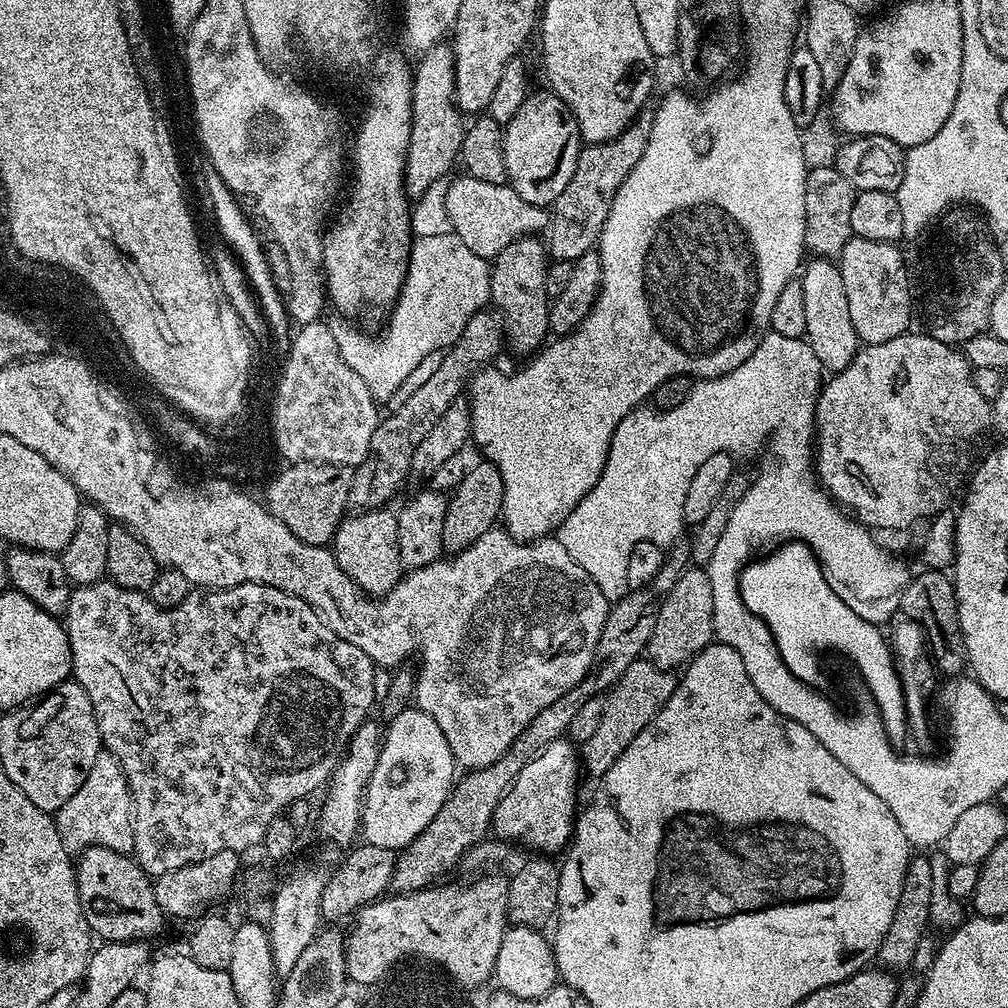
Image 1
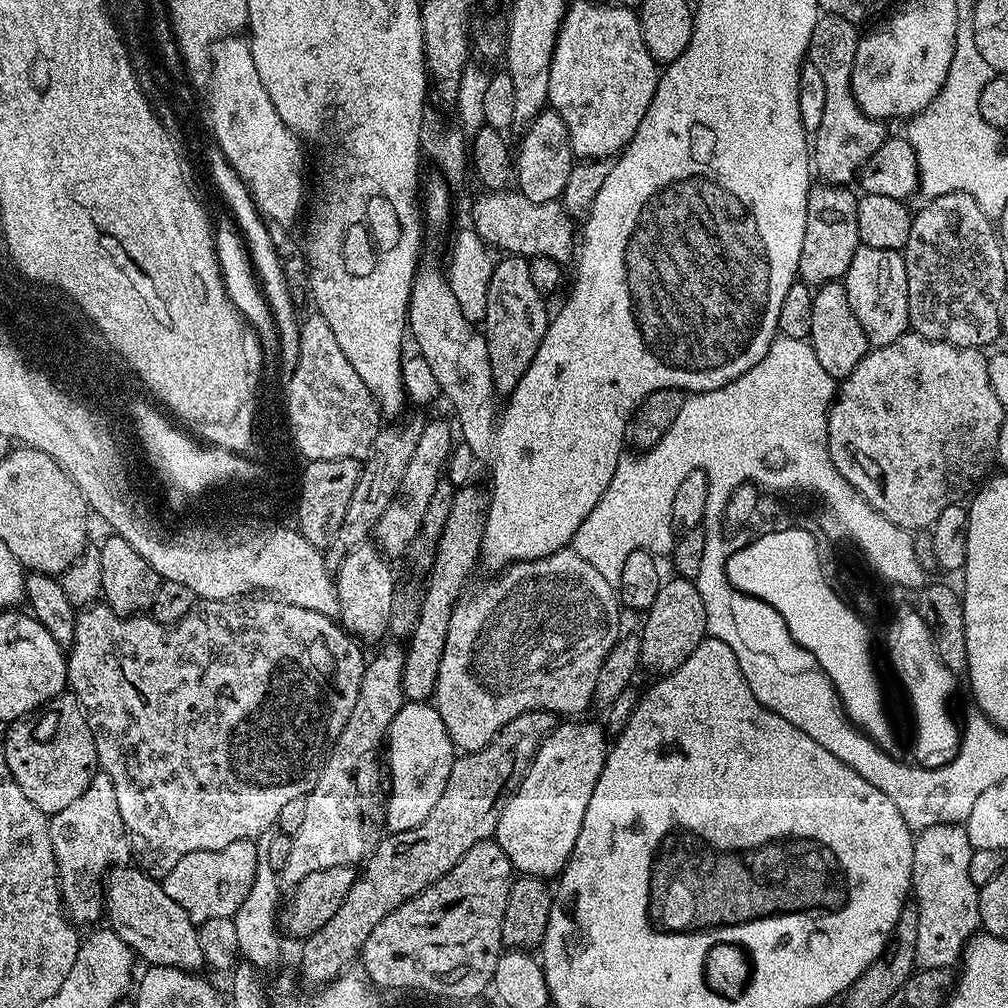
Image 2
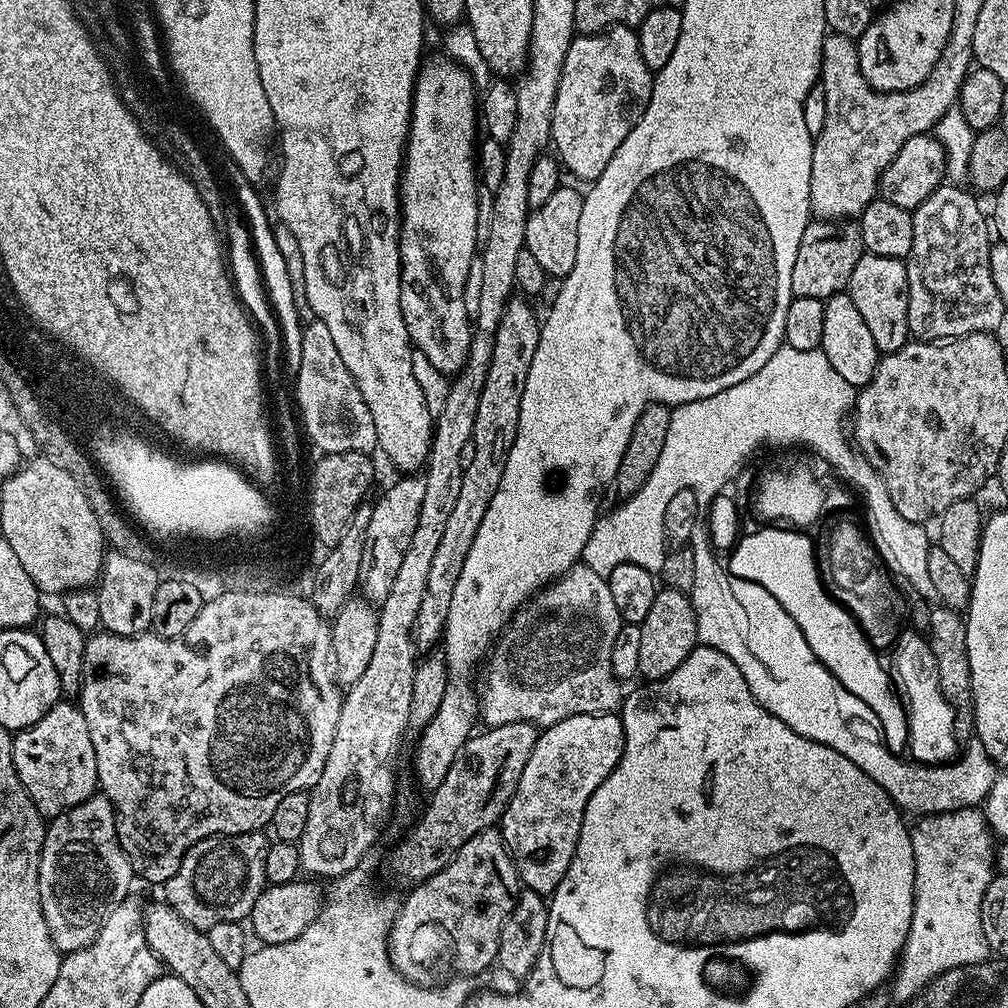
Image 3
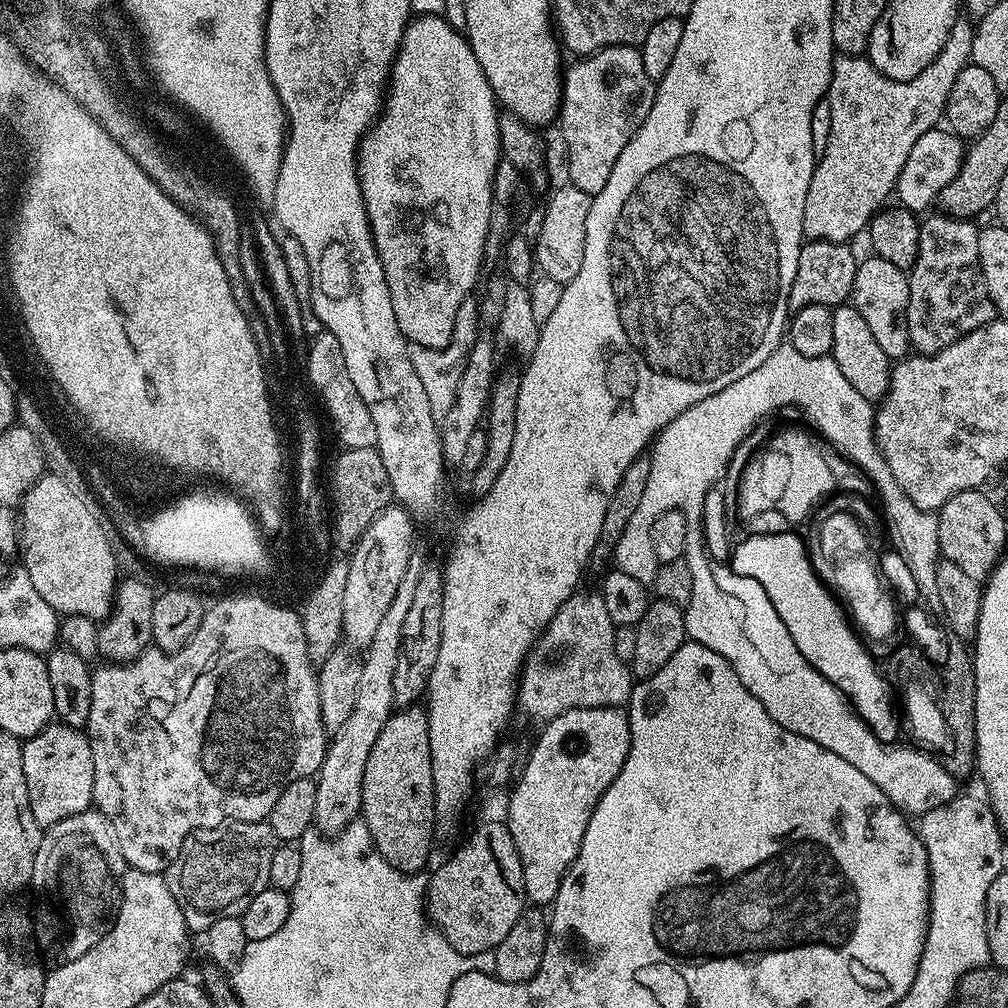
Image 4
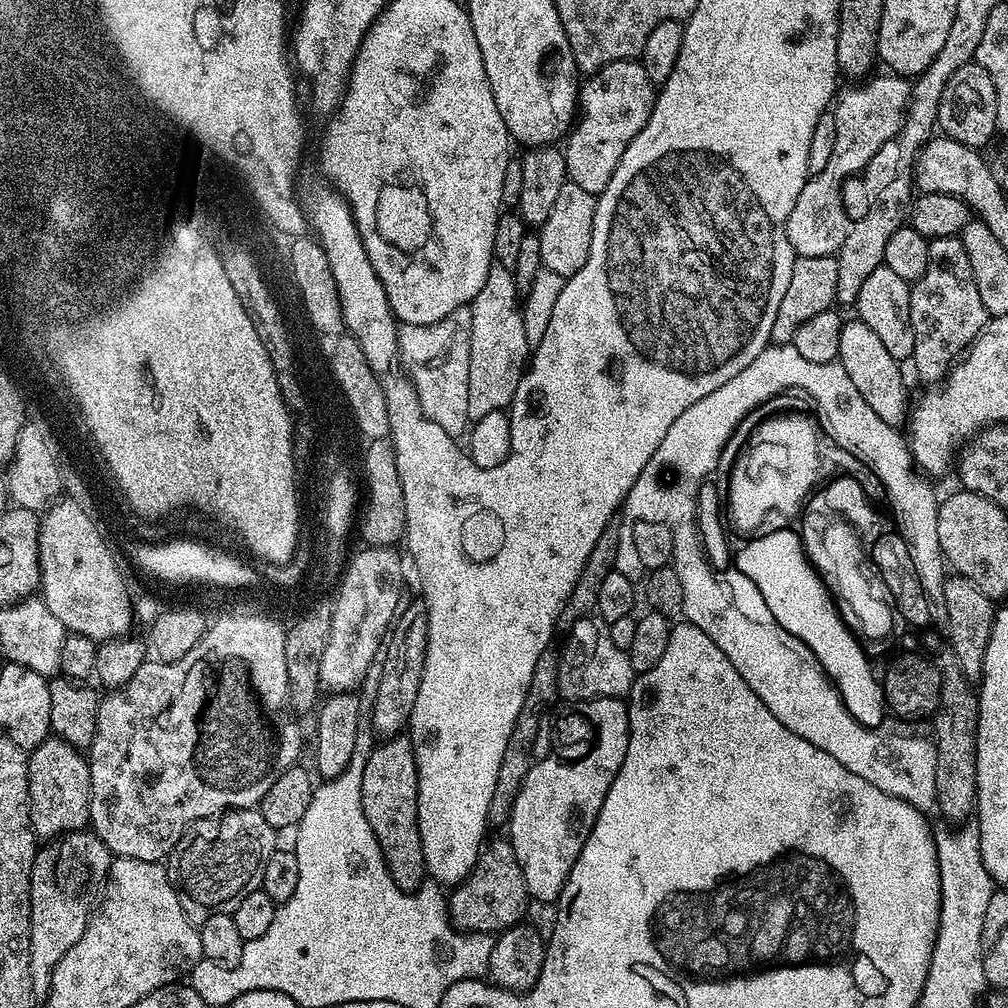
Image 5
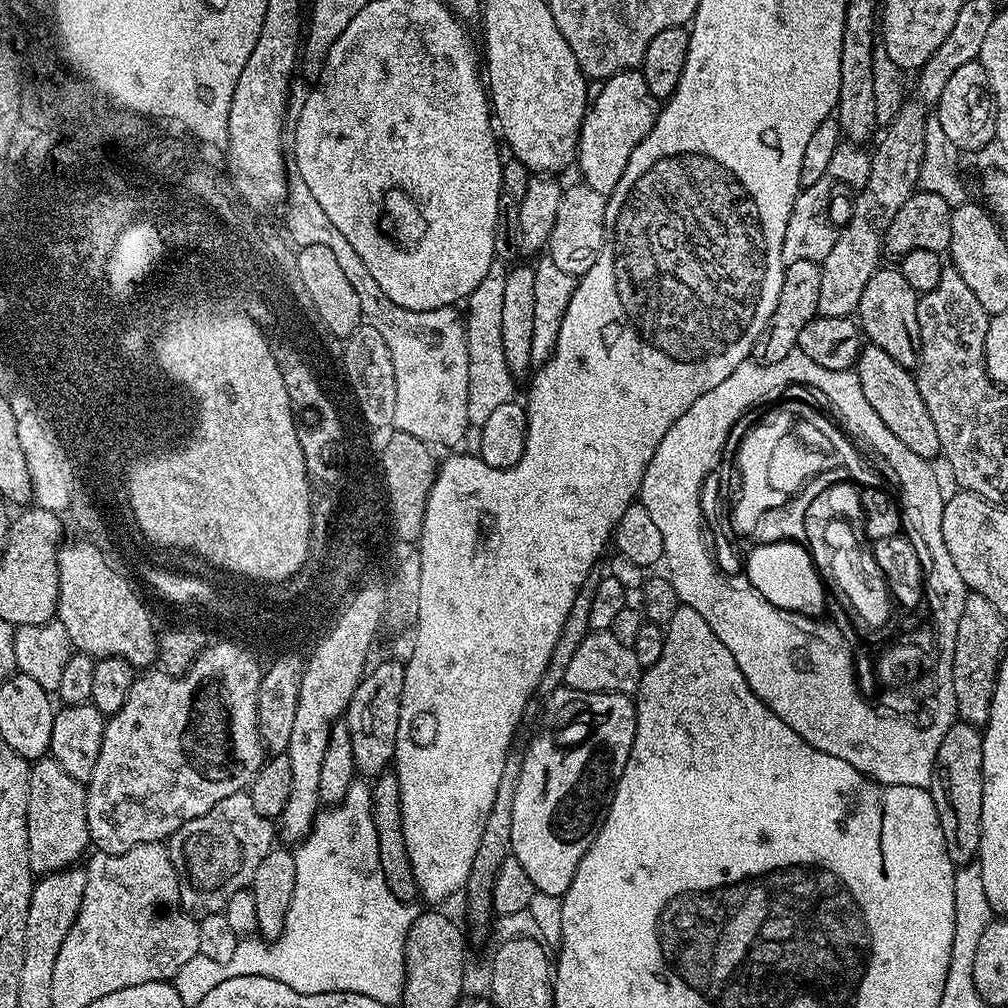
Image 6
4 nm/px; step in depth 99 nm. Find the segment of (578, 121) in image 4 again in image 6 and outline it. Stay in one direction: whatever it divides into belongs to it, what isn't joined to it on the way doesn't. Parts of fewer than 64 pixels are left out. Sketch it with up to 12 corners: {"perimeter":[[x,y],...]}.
{"perimeter":[[614,74],[580,127],[583,183],[607,198],[662,104]]}

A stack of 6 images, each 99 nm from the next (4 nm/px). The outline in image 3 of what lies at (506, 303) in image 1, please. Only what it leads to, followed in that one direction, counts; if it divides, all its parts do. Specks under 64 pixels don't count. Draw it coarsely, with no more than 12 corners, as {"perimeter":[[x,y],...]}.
{"perimeter":[[524,298],[494,334],[474,458],[438,542],[412,637],[441,643],[474,534],[518,438],[542,335]]}

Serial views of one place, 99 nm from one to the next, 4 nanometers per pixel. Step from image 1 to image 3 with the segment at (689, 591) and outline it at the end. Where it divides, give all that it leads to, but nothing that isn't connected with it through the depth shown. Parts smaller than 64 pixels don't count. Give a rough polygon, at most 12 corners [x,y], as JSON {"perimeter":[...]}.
{"perimeter":[[667,586],[640,624],[638,674],[673,673],[699,643],[691,597]]}

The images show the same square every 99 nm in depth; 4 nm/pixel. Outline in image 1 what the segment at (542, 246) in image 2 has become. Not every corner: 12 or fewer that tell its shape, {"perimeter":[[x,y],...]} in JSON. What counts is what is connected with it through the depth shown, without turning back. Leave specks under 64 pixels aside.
{"perimeter":[[460,174],[448,185],[452,231],[495,258],[549,227],[508,184]]}

